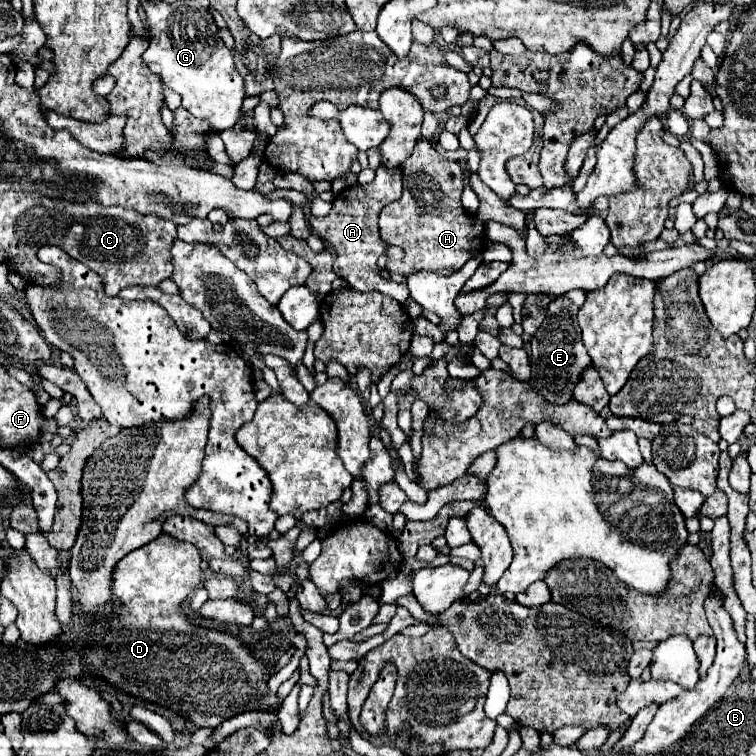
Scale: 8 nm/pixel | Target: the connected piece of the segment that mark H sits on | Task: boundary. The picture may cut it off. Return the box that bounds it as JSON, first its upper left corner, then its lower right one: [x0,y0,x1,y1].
[379,140,485,276]

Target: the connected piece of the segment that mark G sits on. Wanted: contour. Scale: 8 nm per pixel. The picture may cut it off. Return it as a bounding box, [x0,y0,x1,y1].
[143,2,245,128]

